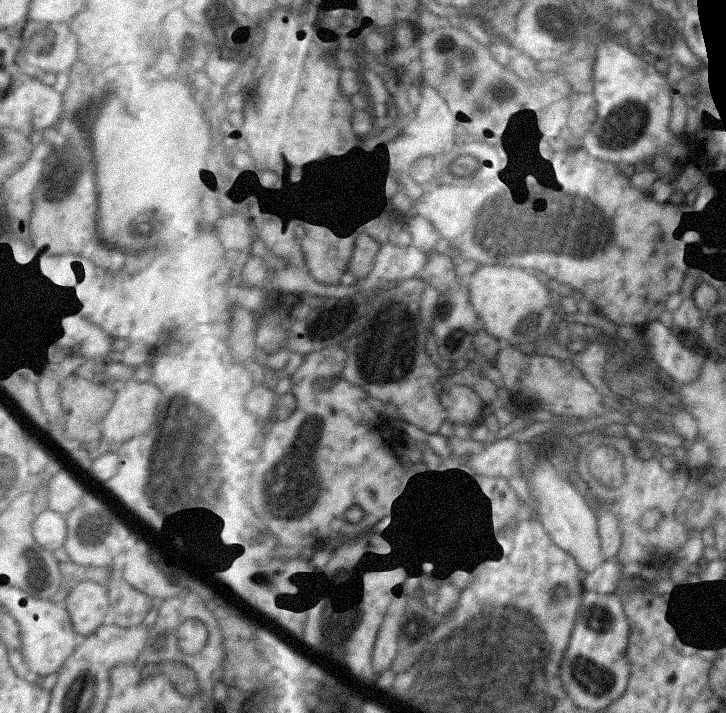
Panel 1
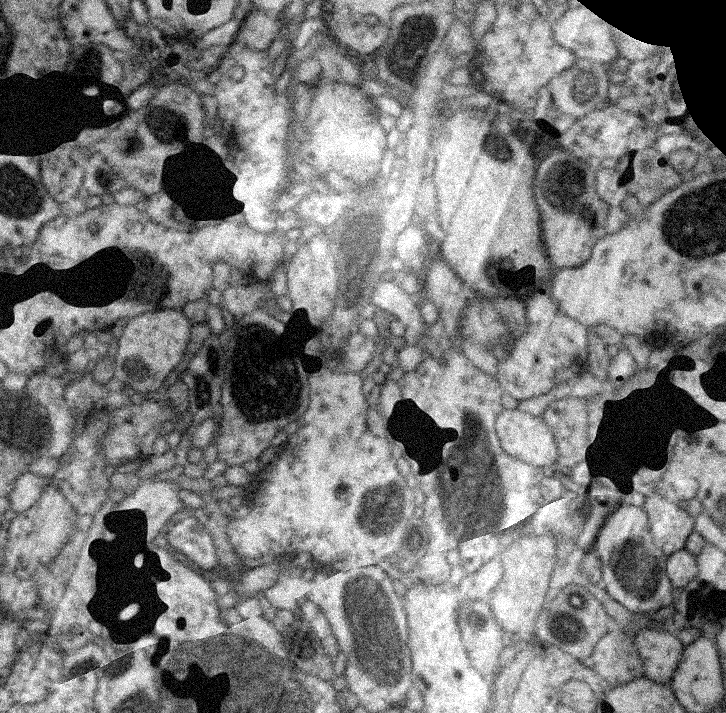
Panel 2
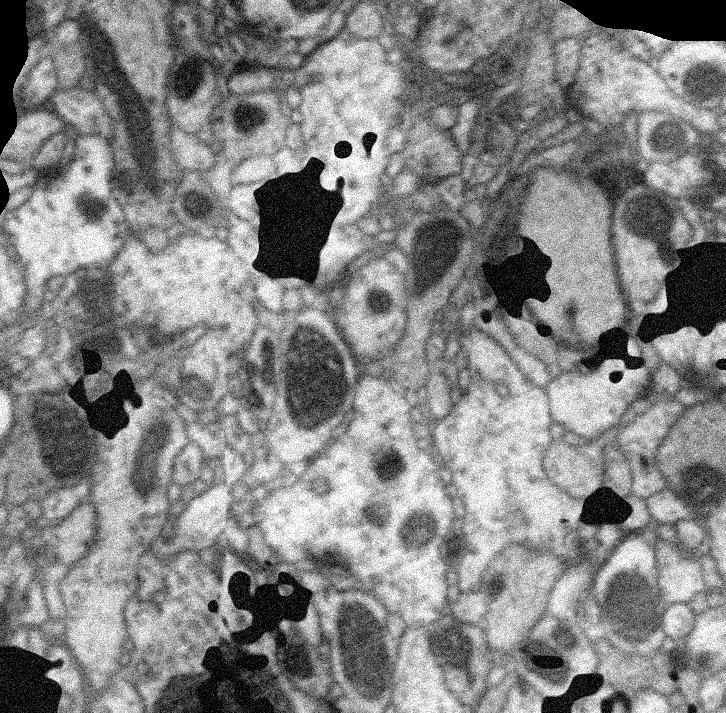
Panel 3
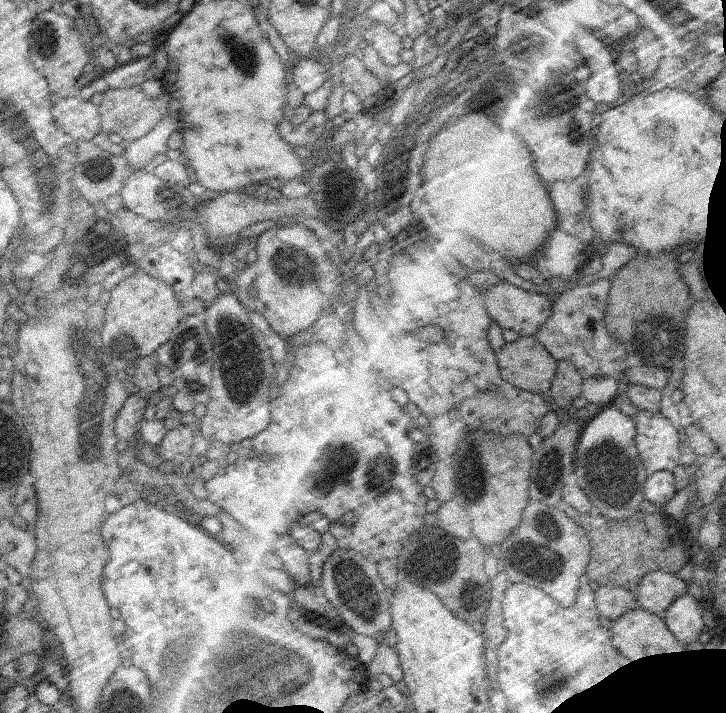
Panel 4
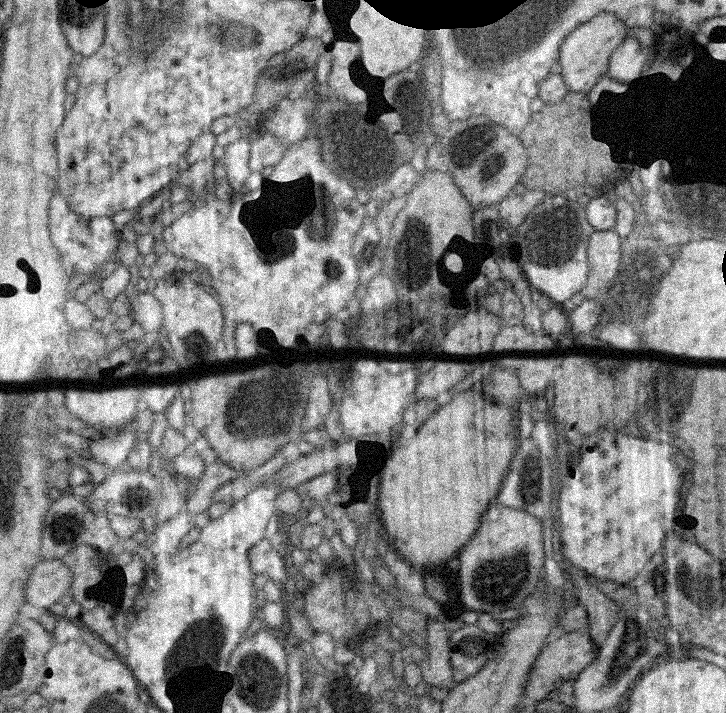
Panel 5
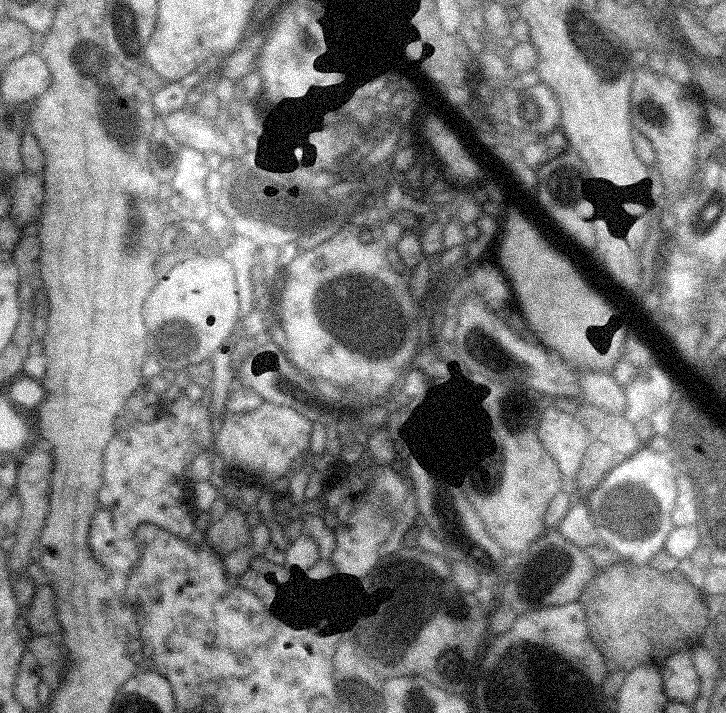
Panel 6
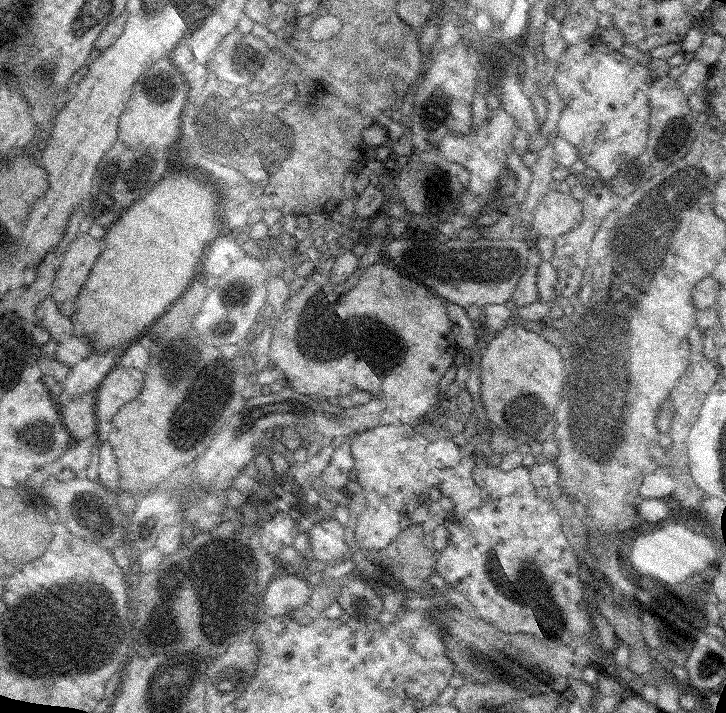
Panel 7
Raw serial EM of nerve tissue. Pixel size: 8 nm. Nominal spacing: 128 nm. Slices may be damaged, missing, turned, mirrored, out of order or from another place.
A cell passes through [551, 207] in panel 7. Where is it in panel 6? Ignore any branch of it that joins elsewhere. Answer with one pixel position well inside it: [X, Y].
[191, 130]

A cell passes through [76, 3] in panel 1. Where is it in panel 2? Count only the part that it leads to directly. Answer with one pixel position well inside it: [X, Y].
[587, 32]

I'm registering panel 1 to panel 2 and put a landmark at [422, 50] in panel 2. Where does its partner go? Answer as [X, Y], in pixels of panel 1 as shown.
[205, 31]

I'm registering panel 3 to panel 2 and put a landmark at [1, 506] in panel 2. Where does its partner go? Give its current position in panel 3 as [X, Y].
[45, 513]

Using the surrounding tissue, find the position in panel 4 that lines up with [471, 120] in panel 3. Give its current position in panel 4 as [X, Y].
[341, 64]

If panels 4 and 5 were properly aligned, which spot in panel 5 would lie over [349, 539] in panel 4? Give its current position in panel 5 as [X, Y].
[293, 164]

